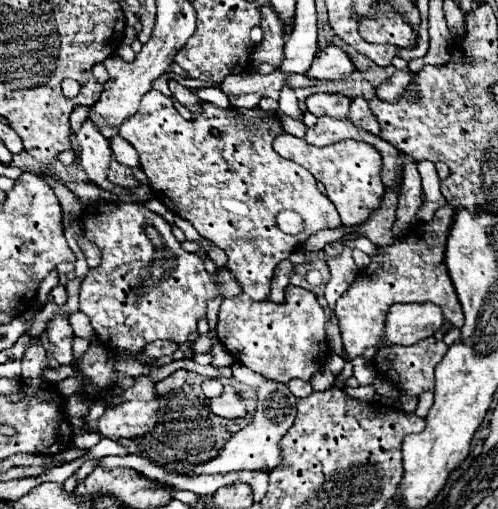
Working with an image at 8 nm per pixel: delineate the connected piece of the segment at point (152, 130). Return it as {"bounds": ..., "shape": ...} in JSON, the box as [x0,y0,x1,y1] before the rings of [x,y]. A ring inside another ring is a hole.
{"bounds":[119,89,343,300],"shape":[[[152,89],[141,98],[139,112],[129,116],[121,124],[119,136],[125,138],[137,150],[141,170],[149,178],[149,186],[155,198],[161,200],[177,216],[191,222],[203,238],[209,238],[227,254],[227,268],[235,274],[243,292],[251,296],[251,300],[267,300],[269,282],[277,262],[289,258],[291,252],[295,252],[297,246],[303,244],[317,230],[339,228],[343,224],[335,206],[327,200],[327,196],[317,190],[317,182],[309,170],[281,158],[273,150],[273,138],[283,132],[281,120],[275,112],[263,112],[261,108],[247,110],[235,106],[219,108],[211,102],[201,102],[201,112],[193,112],[193,120],[171,120],[184,118],[175,109],[170,98]],[[211,128],[217,128],[219,134],[211,134]],[[281,210],[301,212],[301,216],[305,218],[305,230],[295,236],[283,234],[275,222],[275,216]]]}

